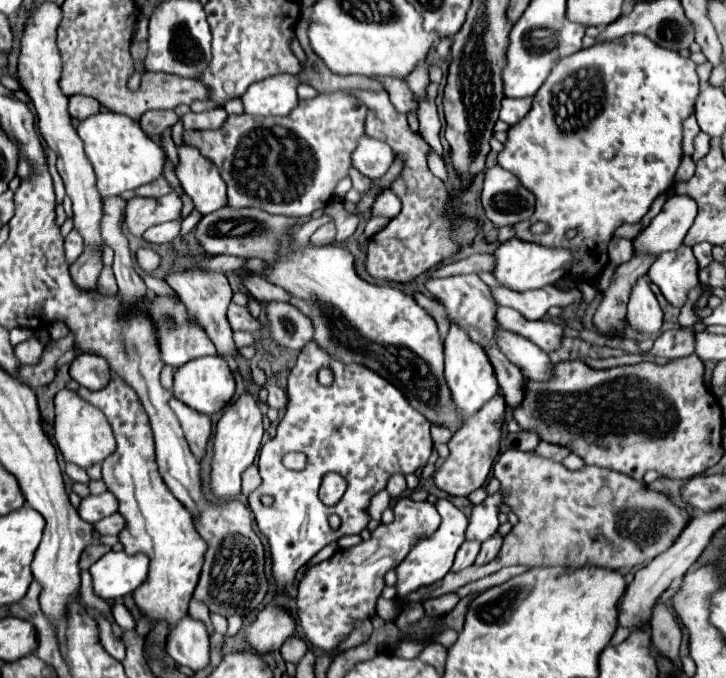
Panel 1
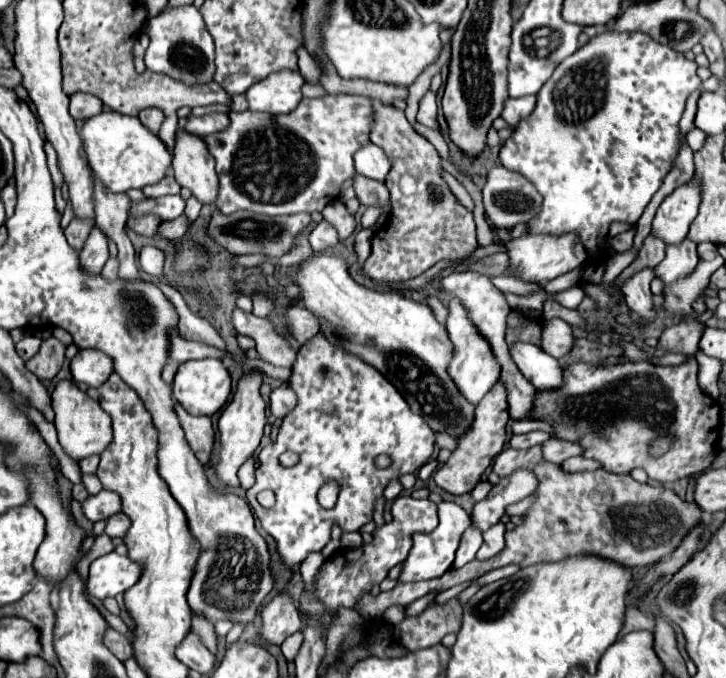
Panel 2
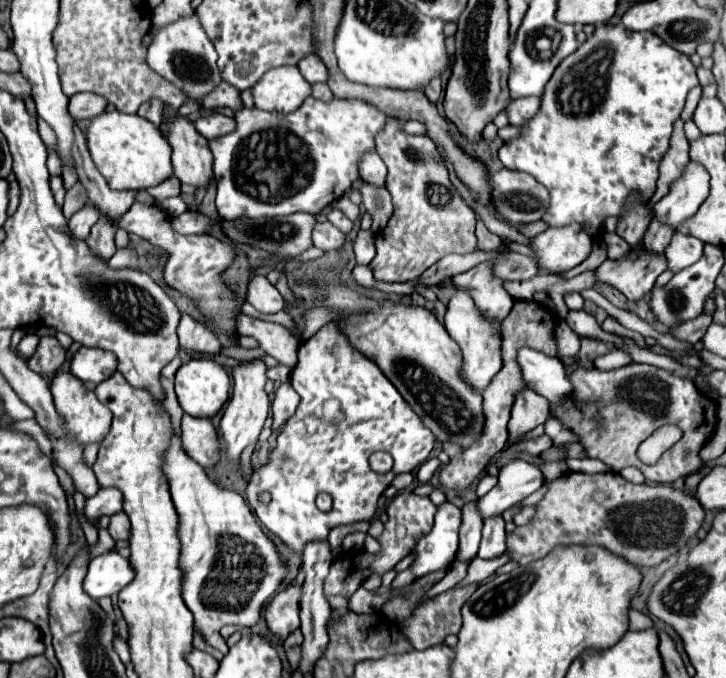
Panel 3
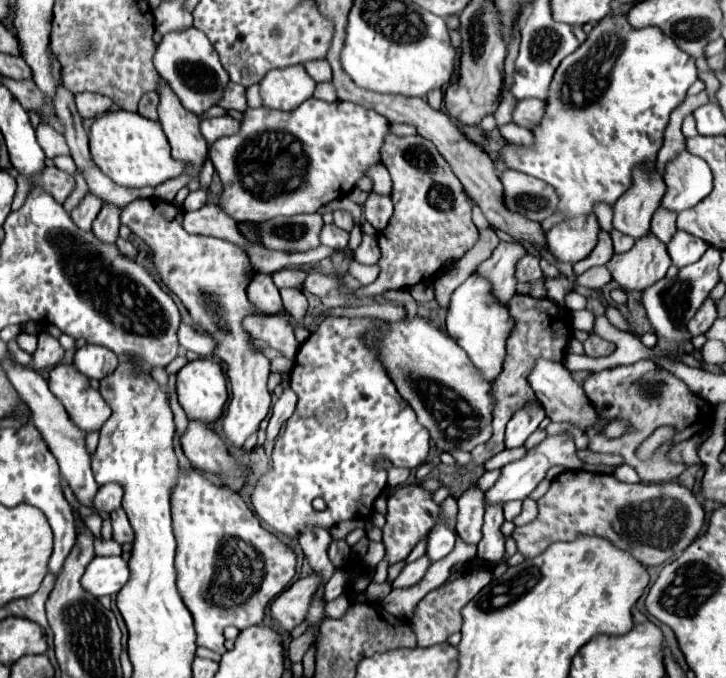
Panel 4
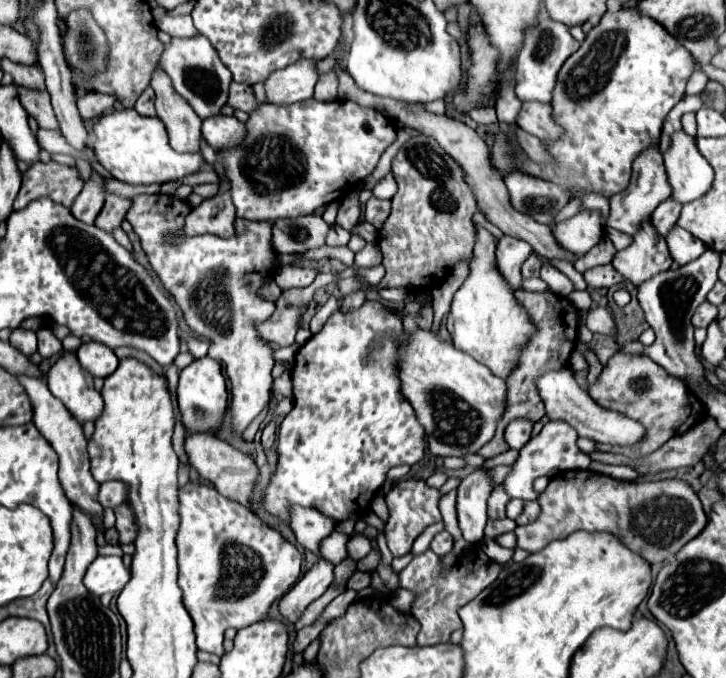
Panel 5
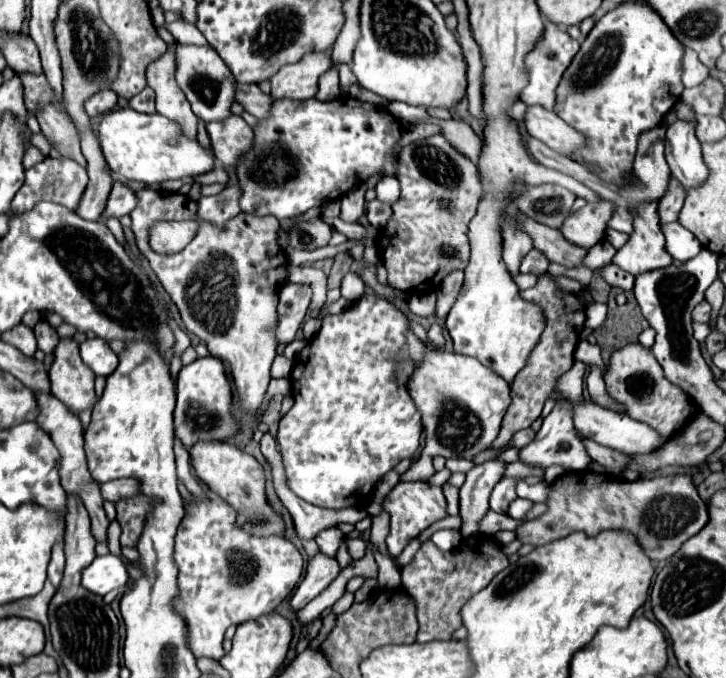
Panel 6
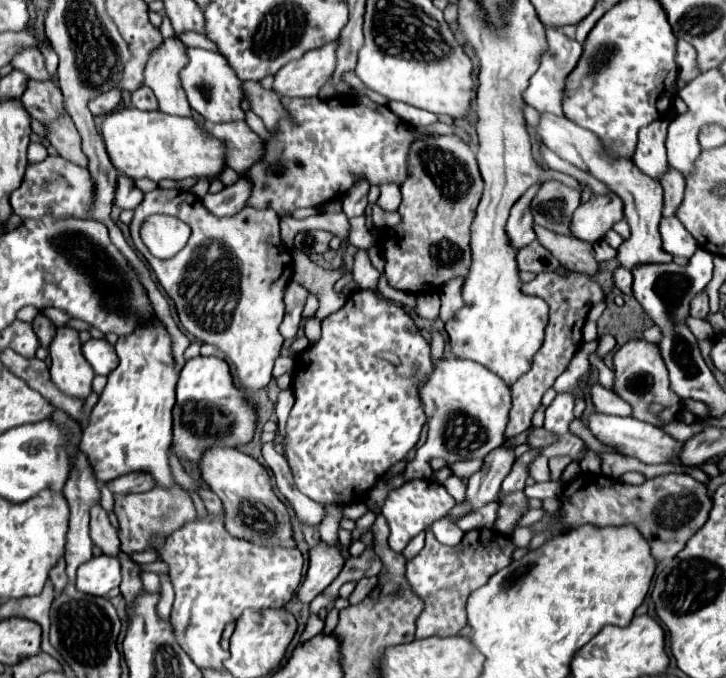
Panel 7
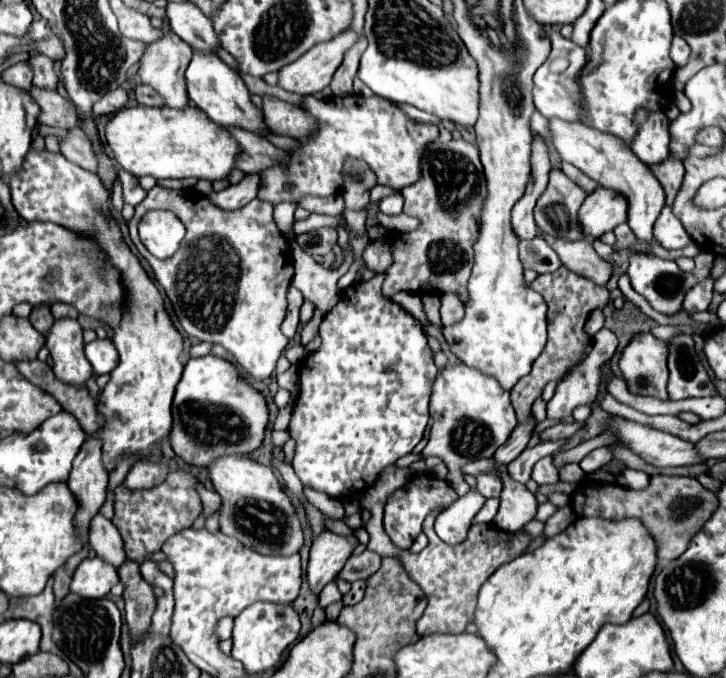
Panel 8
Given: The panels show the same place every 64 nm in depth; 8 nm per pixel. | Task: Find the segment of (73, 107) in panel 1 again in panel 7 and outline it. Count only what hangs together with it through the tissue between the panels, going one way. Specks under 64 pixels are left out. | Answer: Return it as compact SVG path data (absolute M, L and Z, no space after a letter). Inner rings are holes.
M114 88L114 90L108 90L102 96L96 96L94 100L90 100L88 108L94 116L102 116L102 114L114 112L118 108L118 104L120 104L120 90Z

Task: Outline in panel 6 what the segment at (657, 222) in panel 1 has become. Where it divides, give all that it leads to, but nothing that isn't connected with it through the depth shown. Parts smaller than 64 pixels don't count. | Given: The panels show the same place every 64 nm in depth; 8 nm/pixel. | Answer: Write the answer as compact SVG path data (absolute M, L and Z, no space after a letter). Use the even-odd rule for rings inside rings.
M678 120L666 132L666 162L672 178L680 182L686 194L708 178L708 166L700 158L700 142L694 134L694 126L696 124Z

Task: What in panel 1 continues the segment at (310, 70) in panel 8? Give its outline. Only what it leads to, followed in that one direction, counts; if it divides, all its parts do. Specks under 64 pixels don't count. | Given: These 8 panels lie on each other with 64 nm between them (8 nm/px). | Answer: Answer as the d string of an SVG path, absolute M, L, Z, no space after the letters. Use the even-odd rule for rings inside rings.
M292 74L270 76L252 84L242 96L244 112L252 116L288 116L290 110L298 104L298 84L300 80L296 80Z

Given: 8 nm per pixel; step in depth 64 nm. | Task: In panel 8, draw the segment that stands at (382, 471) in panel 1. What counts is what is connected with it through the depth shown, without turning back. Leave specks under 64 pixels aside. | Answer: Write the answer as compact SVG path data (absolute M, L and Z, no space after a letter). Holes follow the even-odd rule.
M376 274L372 280L368 282L358 282L358 284L352 284L350 288L346 288L342 292L342 300L324 316L322 324L320 324L320 338L322 338L322 344L316 352L308 354L302 362L302 370L300 370L300 382L298 382L298 396L296 396L296 402L294 402L294 412L292 412L292 418L290 418L290 426L288 426L288 432L290 436L294 438L296 442L296 448L294 448L294 460L292 460L292 468L294 472L298 474L300 482L312 490L318 490L318 492L324 492L328 494L330 498L336 498L336 500L346 500L350 498L354 492L364 492L366 488L372 486L372 482L380 476L380 472L388 466L392 466L400 456L406 456L412 452L412 448L422 440L422 434L424 434L424 428L428 424L428 392L430 392L430 386L432 386L432 380L436 378L436 364L434 364L434 354L428 346L428 340L426 340L426 334L420 326L420 322L408 314L400 304L392 302L390 298L384 298L382 292L380 292L380 286L382 286L382 280L384 280L384 274Z

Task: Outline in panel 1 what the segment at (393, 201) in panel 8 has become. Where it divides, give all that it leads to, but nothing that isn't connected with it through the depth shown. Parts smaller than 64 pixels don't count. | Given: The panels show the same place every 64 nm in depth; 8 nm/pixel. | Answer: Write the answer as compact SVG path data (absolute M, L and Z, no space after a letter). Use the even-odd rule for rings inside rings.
M364 134L358 138L358 146L354 150L352 164L362 174L370 174L370 178L374 180L374 178L380 178L388 172L394 158L396 158L396 154L386 142Z

